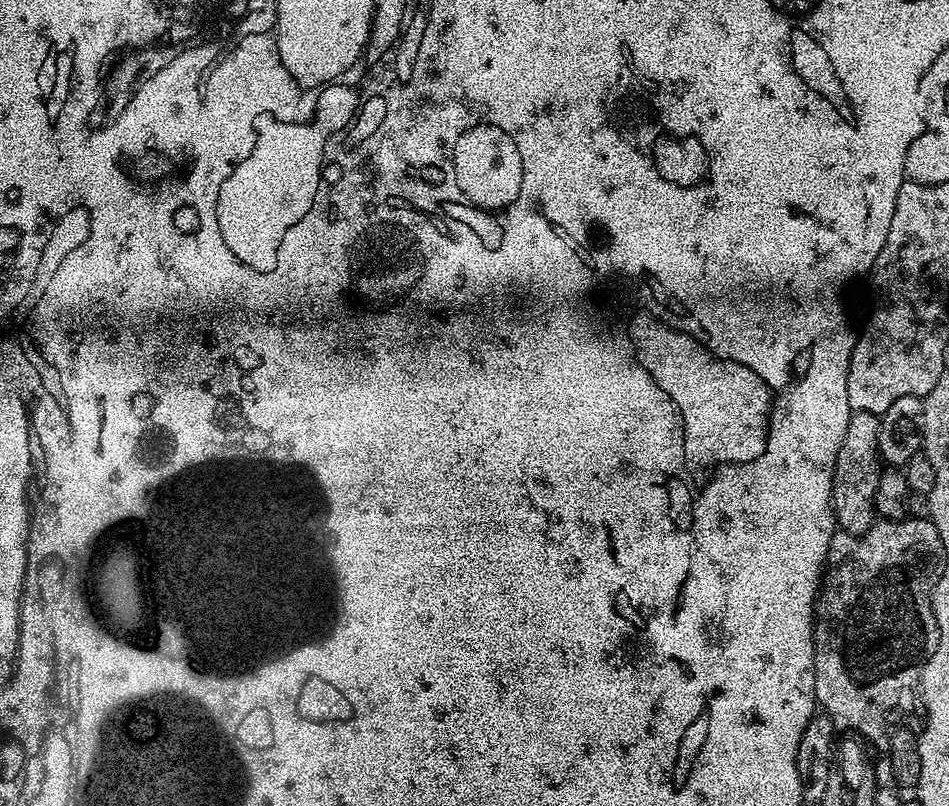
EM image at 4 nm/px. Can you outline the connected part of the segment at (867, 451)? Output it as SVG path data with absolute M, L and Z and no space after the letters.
M853 412L846 426L846 438L838 450L838 458L832 475L832 514L839 531L860 536L870 530L877 519L874 494L878 490L878 478L882 471L878 430L880 417L869 412Z

